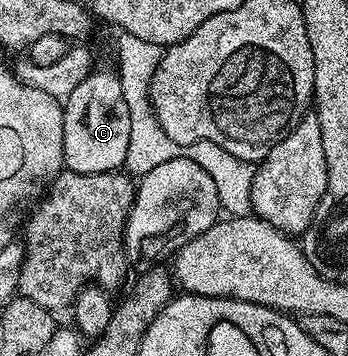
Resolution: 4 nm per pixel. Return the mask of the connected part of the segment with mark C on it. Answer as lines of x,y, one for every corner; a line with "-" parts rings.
92,70
81,82
81,86
77,86
77,90
73,90
65,97
63,104
63,166
66,171
76,172
77,174
101,174
102,172
113,172
123,168
125,162
125,150
129,150
129,106
125,106
125,94
121,94
121,82
118,75
114,71
99,72

